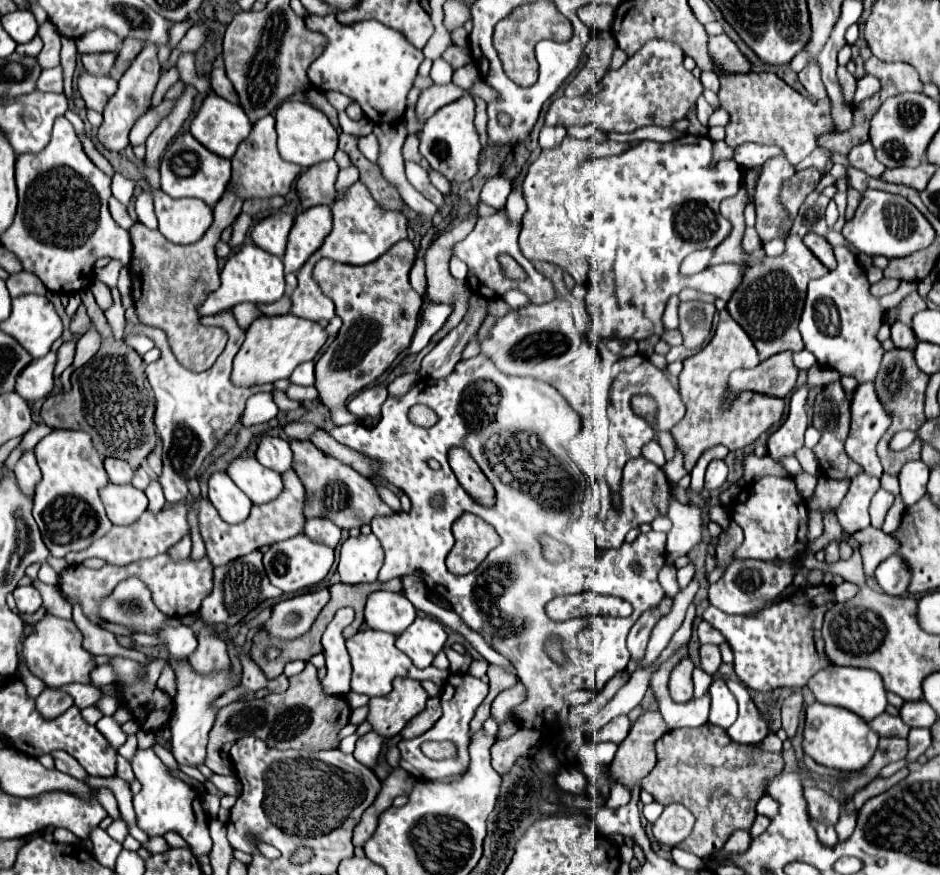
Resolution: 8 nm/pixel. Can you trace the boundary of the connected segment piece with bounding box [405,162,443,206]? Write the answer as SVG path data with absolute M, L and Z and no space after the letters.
M405 162L405 174L407 174L407 180L421 192L425 194L429 200L433 200L435 206L441 206L443 204L443 194L429 182L429 176L427 176L427 170L423 170L419 164L415 162Z

